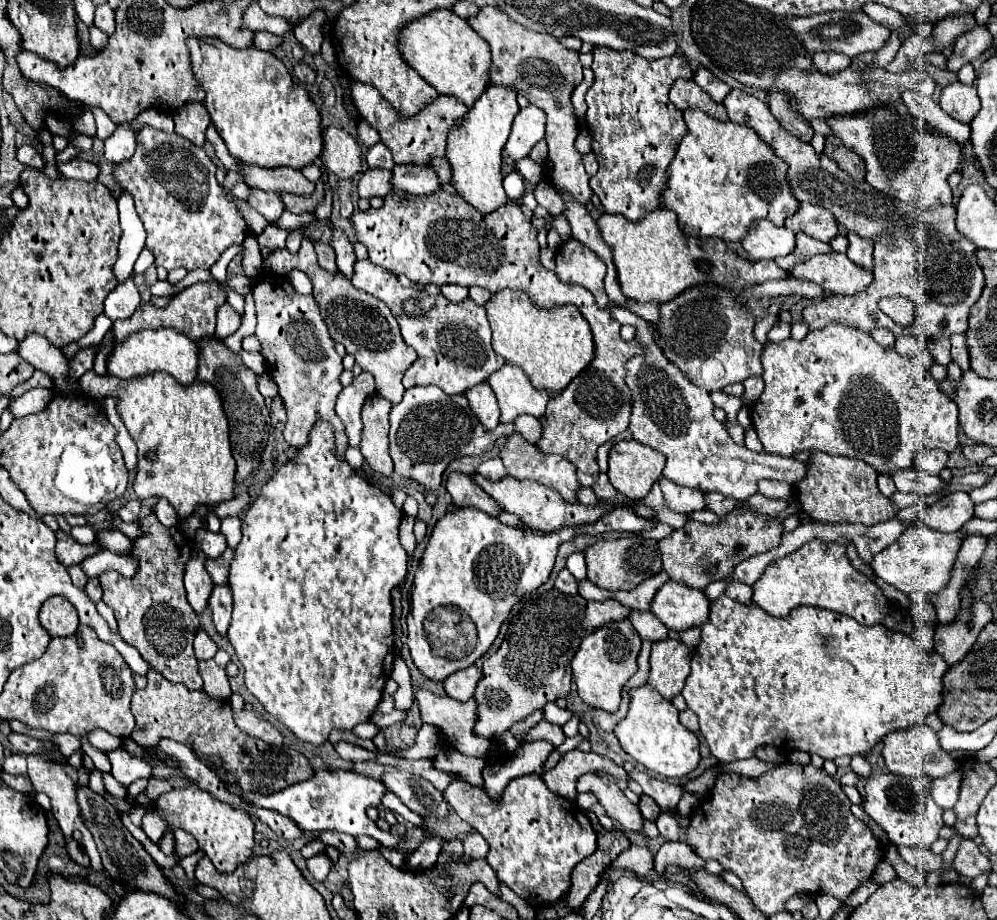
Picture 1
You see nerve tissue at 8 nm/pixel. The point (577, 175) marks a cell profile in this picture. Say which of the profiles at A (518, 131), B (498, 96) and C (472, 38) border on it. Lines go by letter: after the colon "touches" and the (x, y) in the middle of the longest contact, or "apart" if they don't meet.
A: touches (545, 116)
B: touches (507, 86)
C: touches (488, 45)

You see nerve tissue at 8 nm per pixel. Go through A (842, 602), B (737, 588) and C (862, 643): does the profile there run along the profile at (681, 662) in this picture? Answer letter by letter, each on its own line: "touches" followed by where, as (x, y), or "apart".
A: apart
B: apart
C: touches (688, 674)

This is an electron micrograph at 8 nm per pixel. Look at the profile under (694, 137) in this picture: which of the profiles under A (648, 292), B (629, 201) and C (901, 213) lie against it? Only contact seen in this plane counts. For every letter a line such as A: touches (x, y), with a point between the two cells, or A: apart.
A: touches (684, 232)
B: touches (673, 157)
C: touches (774, 153)

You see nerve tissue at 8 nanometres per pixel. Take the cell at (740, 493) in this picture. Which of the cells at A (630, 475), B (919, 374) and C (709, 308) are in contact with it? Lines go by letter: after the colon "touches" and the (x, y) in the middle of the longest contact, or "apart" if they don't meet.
A: touches (655, 450)
B: touches (777, 454)
C: touches (676, 365)

